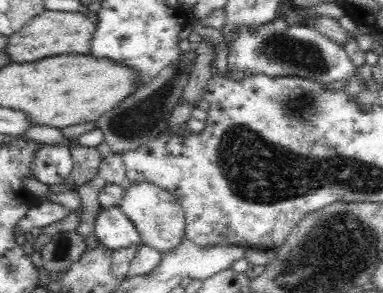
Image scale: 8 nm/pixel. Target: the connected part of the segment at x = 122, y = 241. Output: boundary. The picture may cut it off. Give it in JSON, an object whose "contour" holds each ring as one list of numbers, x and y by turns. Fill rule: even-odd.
{"contour":[[118,206,101,208,94,220,94,235,97,244,117,250,140,243,134,224]]}

